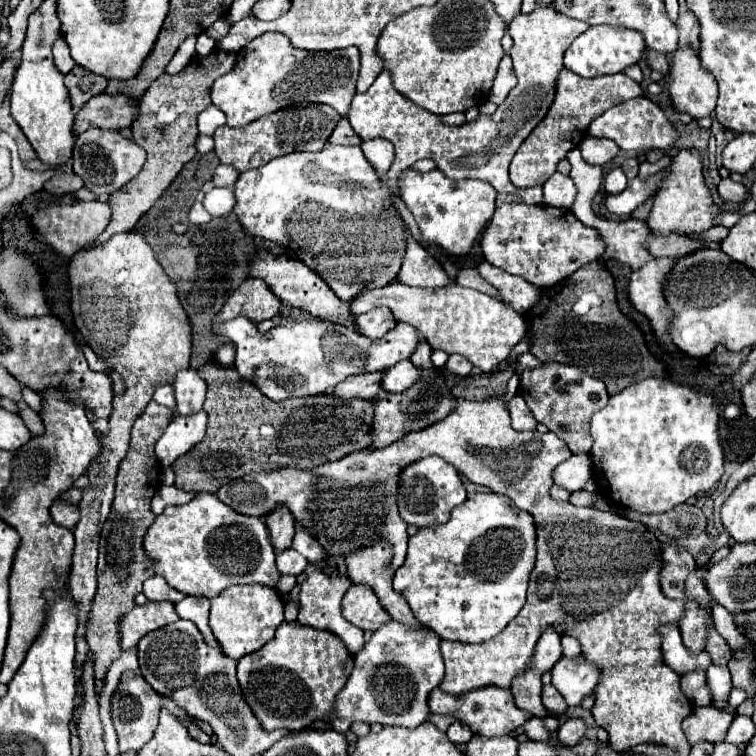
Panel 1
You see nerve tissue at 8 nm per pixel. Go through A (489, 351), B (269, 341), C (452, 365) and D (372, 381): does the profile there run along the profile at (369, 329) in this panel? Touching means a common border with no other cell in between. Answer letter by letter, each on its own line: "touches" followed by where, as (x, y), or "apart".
A: touches (380, 306)
B: touches (373, 338)
C: apart
D: apart

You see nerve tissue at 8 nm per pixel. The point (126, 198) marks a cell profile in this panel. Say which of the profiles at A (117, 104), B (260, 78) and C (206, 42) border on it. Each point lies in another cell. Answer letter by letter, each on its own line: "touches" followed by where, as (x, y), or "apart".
A: touches (137, 113)
B: touches (221, 76)
C: touches (206, 55)

